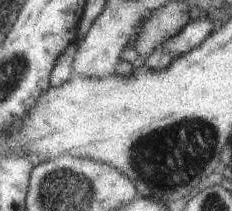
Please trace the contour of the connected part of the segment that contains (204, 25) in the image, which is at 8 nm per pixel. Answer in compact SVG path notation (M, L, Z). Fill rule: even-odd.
M201 16L197 20L191 20L183 30L166 40L163 44L169 52L173 52L176 57L191 52L193 48L197 48L210 34L213 28L213 22L209 16Z

